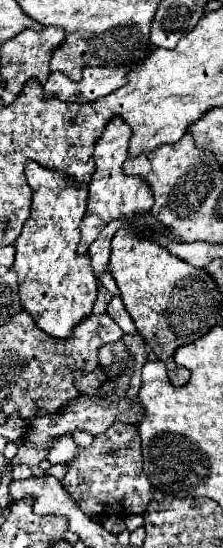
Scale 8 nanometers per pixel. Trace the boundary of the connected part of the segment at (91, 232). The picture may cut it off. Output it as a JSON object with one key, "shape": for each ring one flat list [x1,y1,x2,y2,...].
{"shape":[[116,117,116,119,110,119,104,133,96,141,96,147,94,147,96,171,92,173,92,179,88,185,88,209,80,223,80,233,82,233,82,239,78,243,80,253,88,251,88,245,96,239,96,235,102,231,102,227,106,223,110,223,114,219,132,217,136,213,146,213,146,211,150,211,150,207,154,203,152,191,148,191,148,183,144,183,144,179,136,179,136,175,124,175,124,161,128,159,130,135,132,135,132,131,124,123,124,119]]}

